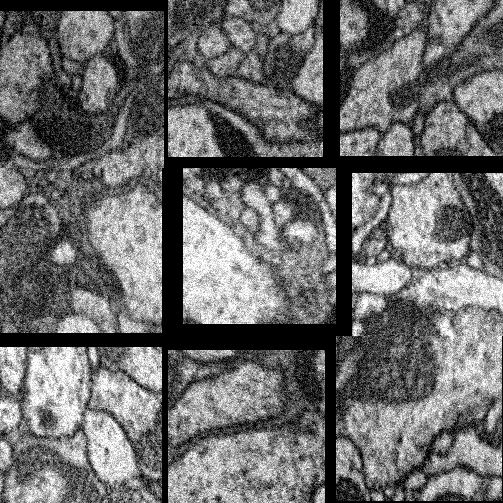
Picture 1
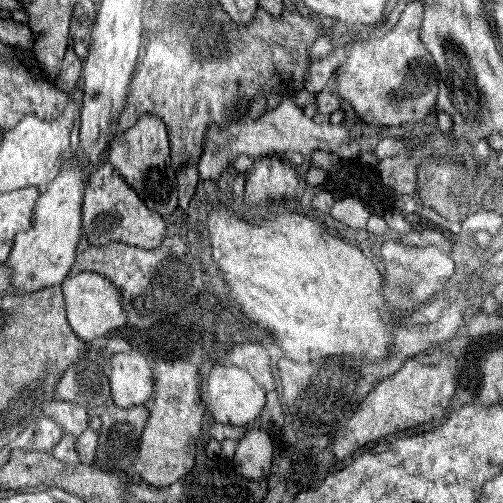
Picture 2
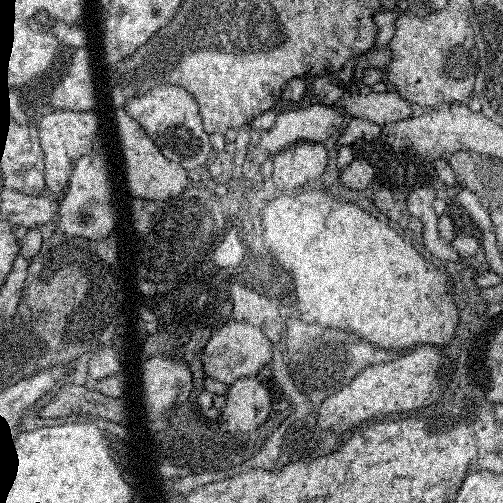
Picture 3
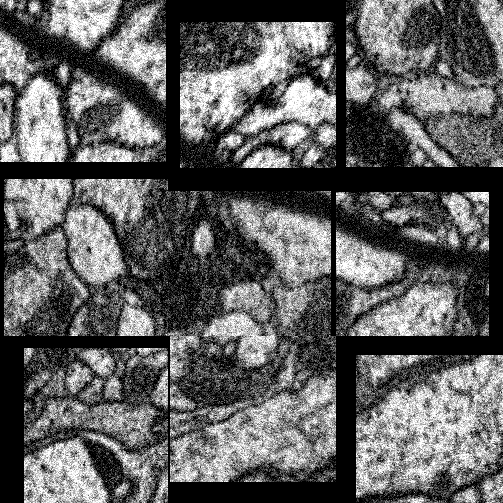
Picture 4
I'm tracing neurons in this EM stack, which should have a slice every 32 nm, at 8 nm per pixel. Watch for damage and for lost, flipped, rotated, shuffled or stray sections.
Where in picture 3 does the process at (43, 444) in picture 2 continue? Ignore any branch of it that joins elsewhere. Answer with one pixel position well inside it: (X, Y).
(106, 362)

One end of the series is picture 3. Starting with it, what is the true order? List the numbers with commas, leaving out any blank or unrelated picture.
3, 1, 4, 2

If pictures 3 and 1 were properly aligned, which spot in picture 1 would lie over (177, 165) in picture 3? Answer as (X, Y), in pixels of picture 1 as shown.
(17, 174)

